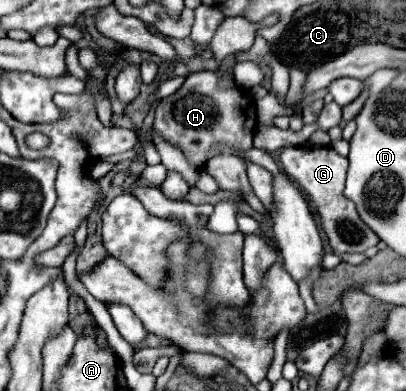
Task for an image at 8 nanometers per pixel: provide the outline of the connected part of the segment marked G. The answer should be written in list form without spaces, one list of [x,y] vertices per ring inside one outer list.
[[[284,148],[280,154],[282,170],[294,184],[302,190],[302,194],[316,206],[316,214],[320,218],[320,226],[328,236],[328,242],[334,254],[346,252],[364,252],[370,246],[378,246],[378,236],[360,220],[352,200],[344,196],[344,180],[348,160],[342,158],[334,148]]]

